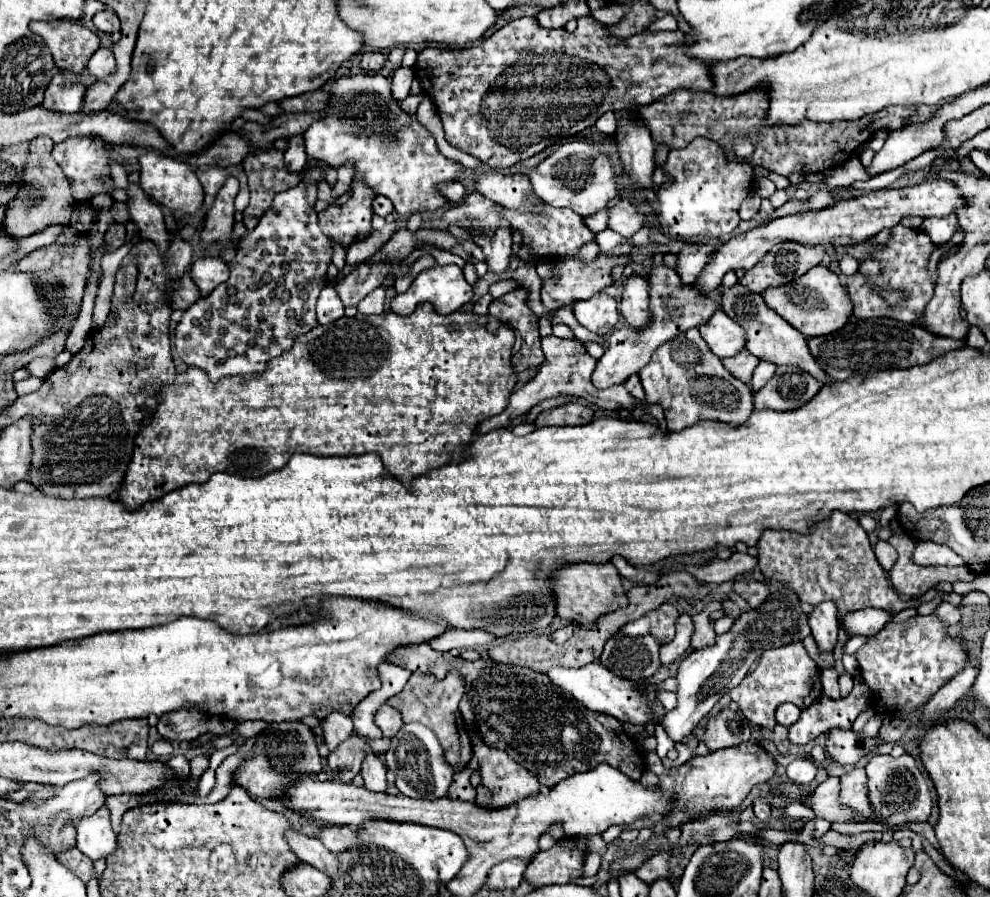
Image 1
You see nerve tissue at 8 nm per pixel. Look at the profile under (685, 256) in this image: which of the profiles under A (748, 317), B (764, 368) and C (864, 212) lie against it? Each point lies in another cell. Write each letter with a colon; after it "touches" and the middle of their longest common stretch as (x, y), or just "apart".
A: apart
B: apart
C: touches (706, 265)

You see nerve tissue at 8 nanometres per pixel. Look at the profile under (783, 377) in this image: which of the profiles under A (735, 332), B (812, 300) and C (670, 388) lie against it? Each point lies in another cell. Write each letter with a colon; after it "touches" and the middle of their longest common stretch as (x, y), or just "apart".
A: apart
B: apart
C: touches (753, 402)

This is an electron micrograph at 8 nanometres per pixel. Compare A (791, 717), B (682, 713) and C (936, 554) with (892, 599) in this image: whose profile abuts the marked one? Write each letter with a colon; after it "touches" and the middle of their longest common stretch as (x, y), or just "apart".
A: apart
B: touches (790, 588)
C: apart

